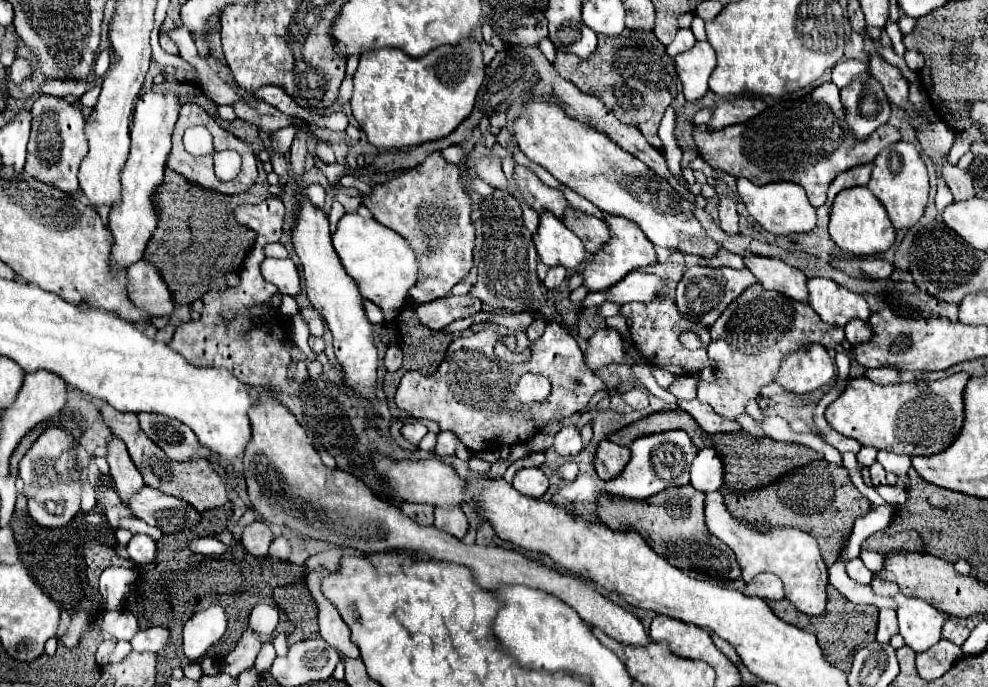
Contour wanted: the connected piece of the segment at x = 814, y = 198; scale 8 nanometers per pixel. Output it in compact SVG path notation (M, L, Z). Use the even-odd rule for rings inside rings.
M834 83L818 85L802 97L780 99L764 113L740 125L726 129L694 125L692 135L696 151L710 167L722 169L734 177L746 177L754 185L794 181L806 189L812 207L826 203L826 191L838 173L874 161L882 149L900 141L900 131L888 123L866 139L856 139L848 129L840 103L840 89Z

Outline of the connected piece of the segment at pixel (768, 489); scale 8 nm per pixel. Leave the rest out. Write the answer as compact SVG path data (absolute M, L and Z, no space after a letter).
M824 459L802 465L760 489L728 491L726 485L722 485L720 491L724 493L726 507L738 519L746 519L758 527L794 525L794 527L810 533L818 541L818 545L822 549L822 557L828 567L836 561L842 539L846 535L850 535L854 519L866 515L872 509L870 501L850 481L848 471L840 465L828 463Z

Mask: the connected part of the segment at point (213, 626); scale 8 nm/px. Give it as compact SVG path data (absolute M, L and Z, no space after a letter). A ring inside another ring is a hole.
M218 607L198 611L184 625L184 653L190 661L198 661L206 655L208 647L218 643L226 631L226 615Z

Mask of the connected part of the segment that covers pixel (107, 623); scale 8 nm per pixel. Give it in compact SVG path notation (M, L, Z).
M106 611L96 619L98 627L120 641L130 641L138 631L136 617L130 611Z

